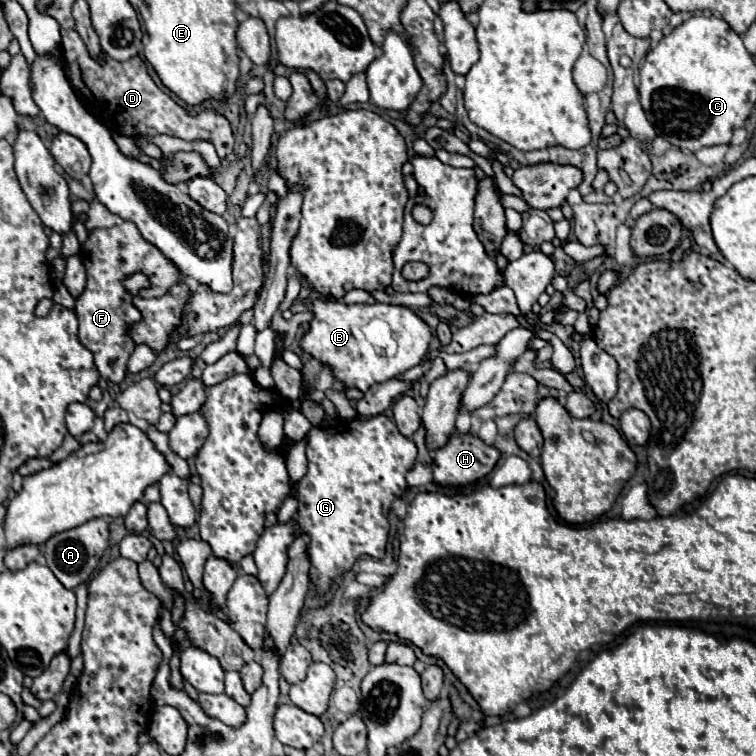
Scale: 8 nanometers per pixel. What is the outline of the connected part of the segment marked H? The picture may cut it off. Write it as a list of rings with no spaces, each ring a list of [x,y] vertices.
[[[452,435],[448,443],[434,455],[434,481],[442,487],[464,487],[482,477],[486,477],[496,461],[500,451],[486,443],[480,443],[474,435]]]

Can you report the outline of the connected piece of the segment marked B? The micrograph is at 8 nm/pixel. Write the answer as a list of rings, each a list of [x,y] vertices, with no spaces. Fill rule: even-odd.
[[[316,299],[312,305],[314,319],[310,321],[310,331],[302,339],[302,349],[308,351],[314,359],[330,365],[334,369],[334,375],[340,383],[348,383],[348,387],[358,387],[360,391],[368,391],[368,387],[376,383],[384,383],[402,371],[418,365],[422,357],[428,353],[430,343],[430,327],[410,309],[404,305],[386,305],[386,303],[372,303],[368,305],[370,311],[366,311],[366,305],[360,307],[360,313],[350,313],[350,307],[334,301],[328,303],[326,299]],[[370,319],[382,319],[390,325],[394,349],[384,351],[384,347],[370,343],[366,335],[362,333],[362,327],[370,323]]]

